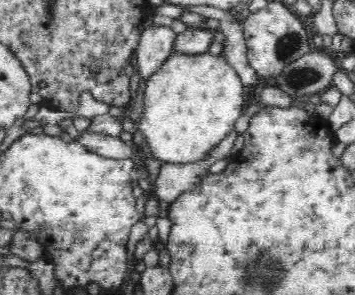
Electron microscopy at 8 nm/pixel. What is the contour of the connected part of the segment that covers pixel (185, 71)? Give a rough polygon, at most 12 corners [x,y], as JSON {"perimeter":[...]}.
{"perimeter":[[173,49],[137,129],[162,163],[209,156],[248,87],[225,55]]}

